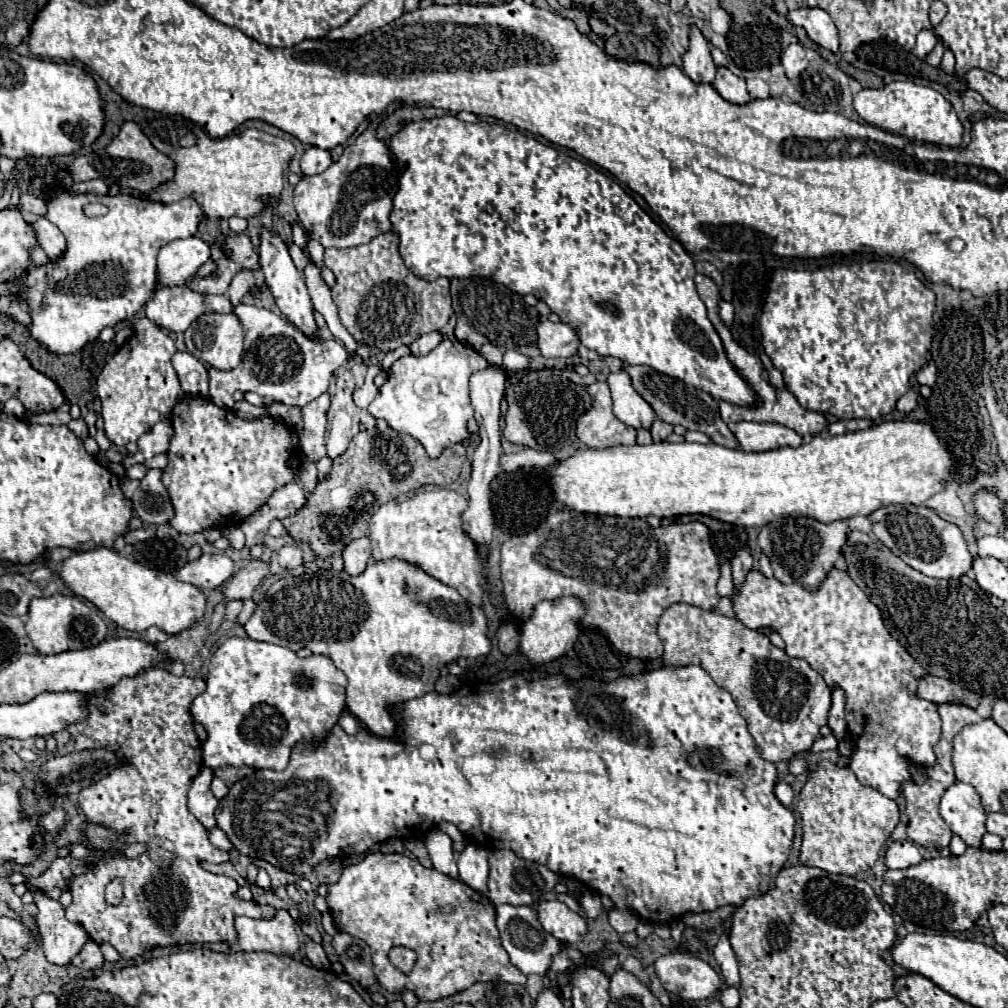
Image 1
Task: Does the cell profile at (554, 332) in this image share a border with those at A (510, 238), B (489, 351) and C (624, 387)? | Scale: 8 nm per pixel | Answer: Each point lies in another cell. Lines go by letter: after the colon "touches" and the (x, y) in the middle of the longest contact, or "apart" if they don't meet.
A: touches (574, 328)
B: apart
C: apart

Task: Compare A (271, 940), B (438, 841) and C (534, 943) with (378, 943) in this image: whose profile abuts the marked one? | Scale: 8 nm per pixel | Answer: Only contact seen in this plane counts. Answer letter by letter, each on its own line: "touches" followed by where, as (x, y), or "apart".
A: apart
B: touches (445, 873)
C: touches (503, 946)

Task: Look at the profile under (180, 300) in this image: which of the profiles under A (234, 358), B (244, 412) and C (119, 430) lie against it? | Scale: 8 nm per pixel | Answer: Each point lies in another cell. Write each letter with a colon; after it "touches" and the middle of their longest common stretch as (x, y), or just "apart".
A: touches (193, 321)
B: apart
C: touches (153, 322)

